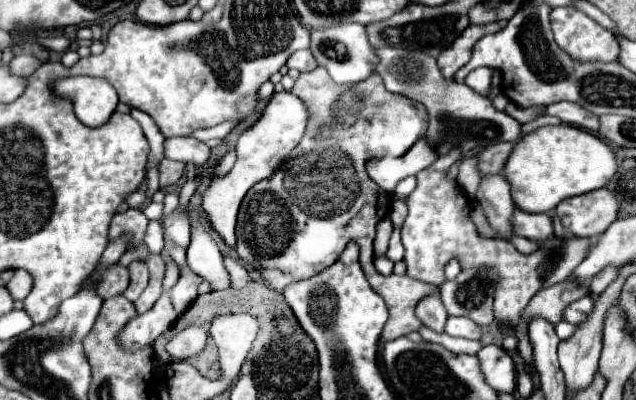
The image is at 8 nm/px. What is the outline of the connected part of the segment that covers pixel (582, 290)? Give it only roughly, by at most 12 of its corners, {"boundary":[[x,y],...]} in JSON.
{"boundary":[[570,279],[544,287],[524,309],[524,321],[544,317],[556,325],[562,309],[588,295]]}

